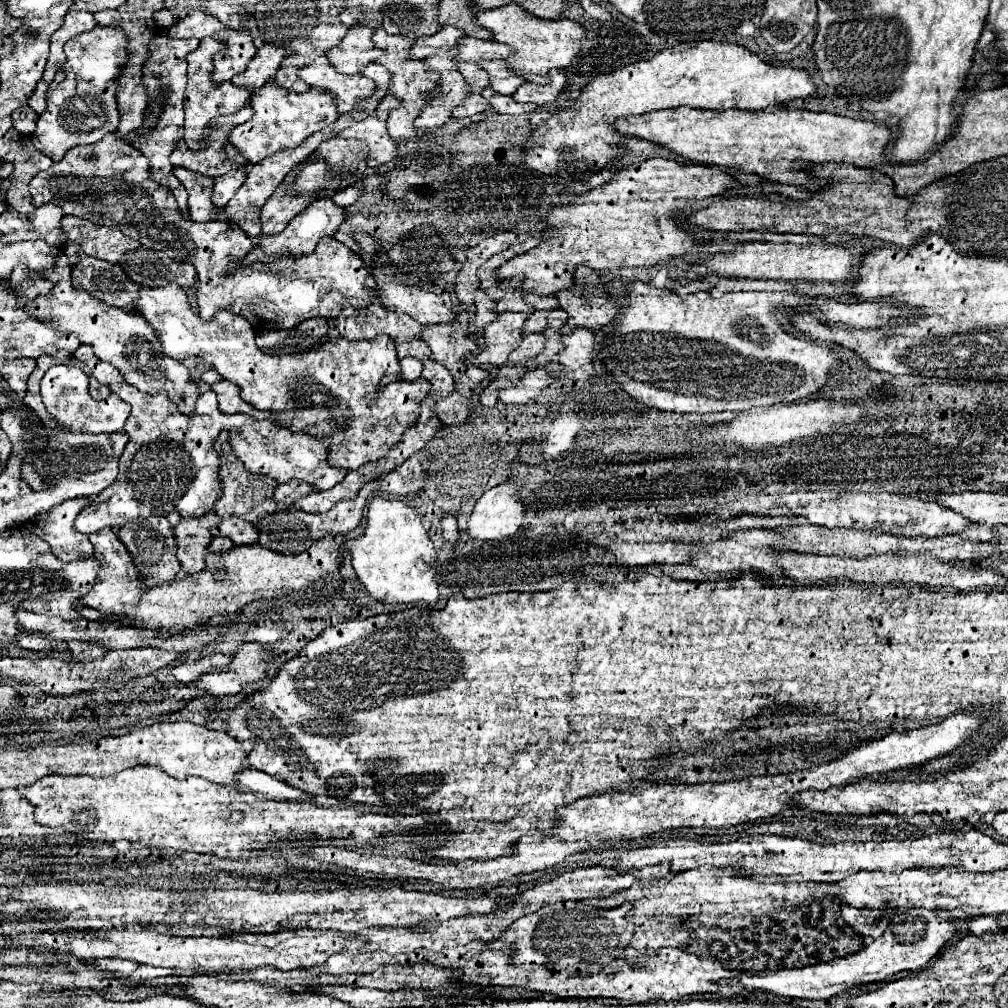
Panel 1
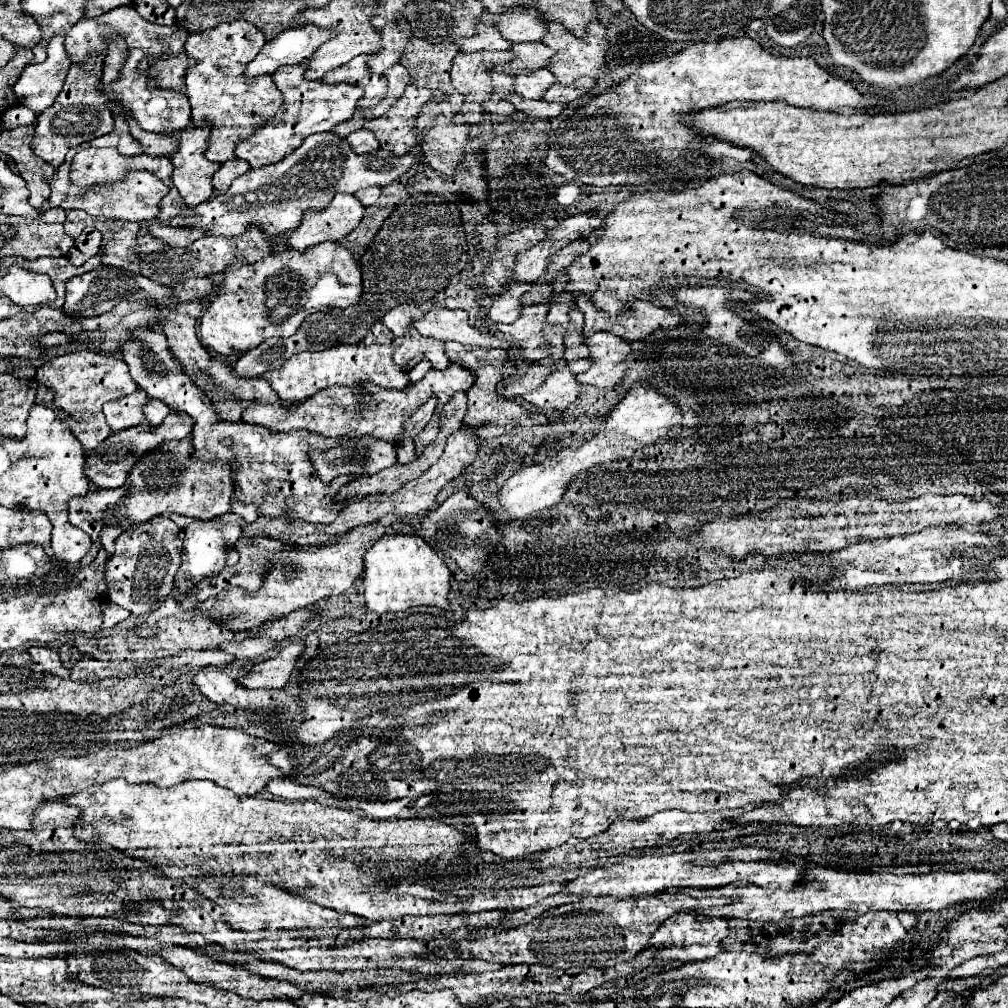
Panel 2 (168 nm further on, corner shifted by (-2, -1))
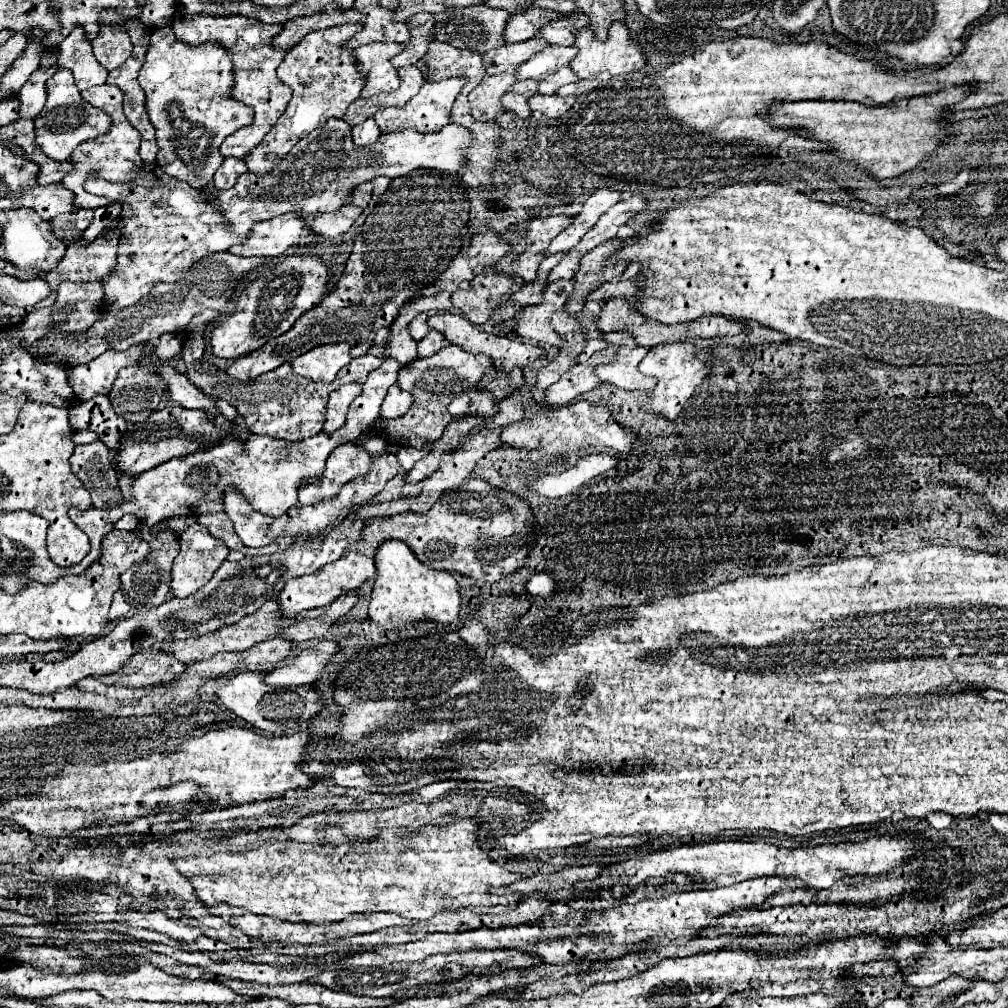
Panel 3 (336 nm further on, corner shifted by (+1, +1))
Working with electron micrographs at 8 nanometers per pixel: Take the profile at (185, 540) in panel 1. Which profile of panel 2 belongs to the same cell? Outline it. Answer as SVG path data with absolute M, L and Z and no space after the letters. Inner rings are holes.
M193 520L187 528L185 528L185 544L183 544L183 562L181 562L181 568L177 570L177 576L175 576L175 586L181 590L181 592L189 592L199 580L203 578L209 578L209 576L215 576L223 570L225 566L225 554L227 554L227 548L231 548L235 544L235 540L239 538L241 534L241 528L237 522L221 522L221 520Z

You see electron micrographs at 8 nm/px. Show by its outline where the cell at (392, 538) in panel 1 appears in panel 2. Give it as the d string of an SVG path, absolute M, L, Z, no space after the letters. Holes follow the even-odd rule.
M383 534L371 550L365 552L365 604L377 614L399 612L411 606L431 604L447 610L451 572L439 558L439 554L417 534Z

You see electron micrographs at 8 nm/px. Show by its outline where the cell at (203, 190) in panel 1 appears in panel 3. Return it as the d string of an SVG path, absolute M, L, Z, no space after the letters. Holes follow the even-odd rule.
M170 24L154 28L138 84L146 94L148 118L156 128L160 146L156 164L168 176L184 180L196 190L206 188L224 162L220 154L224 138L252 124L252 108L230 98L232 82L232 58L228 58L224 46L216 46L216 42L188 46L176 38Z

